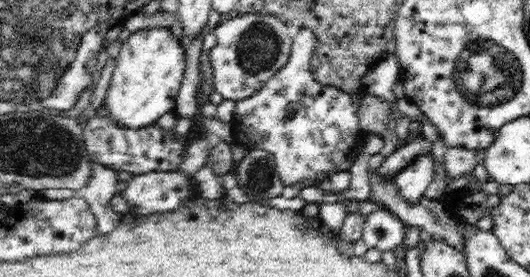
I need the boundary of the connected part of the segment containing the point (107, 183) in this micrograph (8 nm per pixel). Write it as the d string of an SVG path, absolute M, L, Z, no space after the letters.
M93 162L87 185L75 191L75 197L88 203L97 223L98 235L109 234L121 222L122 216L110 207L112 196L119 193L118 180L115 170Z

